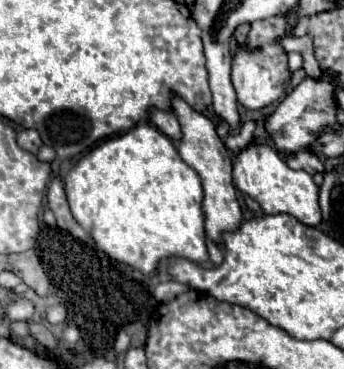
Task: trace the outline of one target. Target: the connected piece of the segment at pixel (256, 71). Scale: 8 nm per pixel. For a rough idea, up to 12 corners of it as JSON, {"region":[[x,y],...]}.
{"region":[[286,16],[252,22],[232,58],[238,102],[260,110],[290,82],[286,52],[274,44]]}

